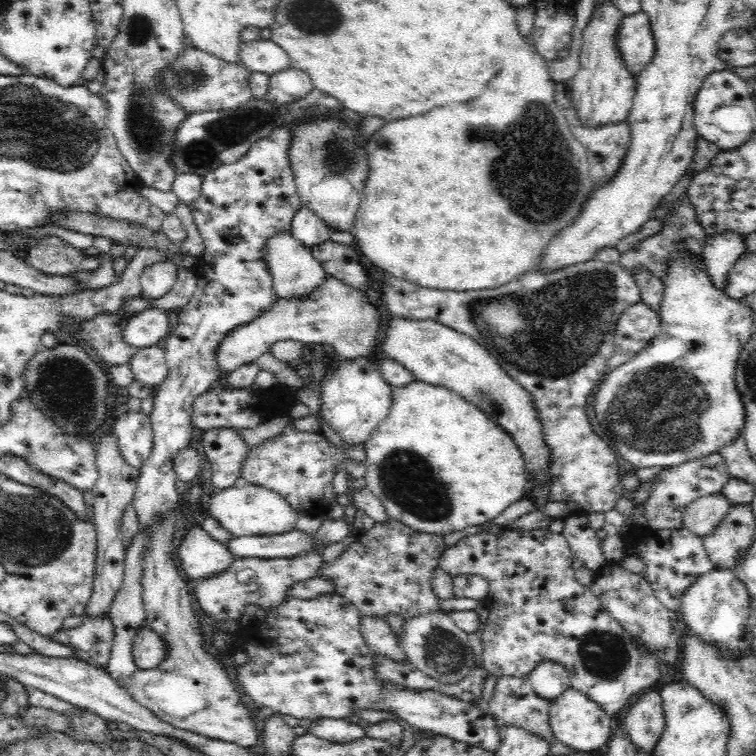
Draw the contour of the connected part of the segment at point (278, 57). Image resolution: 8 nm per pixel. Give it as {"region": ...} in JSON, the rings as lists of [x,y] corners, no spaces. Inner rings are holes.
{"region":[[[256,39],[240,42],[238,60],[250,72],[260,72],[268,76],[289,68],[290,61],[284,49],[270,39]]]}

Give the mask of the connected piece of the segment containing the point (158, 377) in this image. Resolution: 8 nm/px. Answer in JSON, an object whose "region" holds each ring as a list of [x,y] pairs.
{"region":[[[161,345],[138,349],[130,360],[128,367],[136,381],[158,387],[167,376],[165,353]]]}

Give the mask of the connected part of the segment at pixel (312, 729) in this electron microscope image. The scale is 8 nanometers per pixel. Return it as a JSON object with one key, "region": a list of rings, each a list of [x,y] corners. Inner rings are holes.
{"region":[[[321,718],[312,721],[308,728],[311,735],[332,742],[350,742],[365,735],[364,728],[348,719]]]}

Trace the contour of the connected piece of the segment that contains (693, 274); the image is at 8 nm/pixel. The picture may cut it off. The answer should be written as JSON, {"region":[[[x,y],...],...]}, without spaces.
{"region":[[[678,255],[669,262],[670,270],[668,276],[664,278],[664,302],[660,304],[661,332],[648,344],[644,351],[636,355],[627,363],[621,364],[614,370],[608,370],[607,374],[598,386],[598,392],[594,395],[594,412],[597,415],[598,422],[602,426],[602,430],[606,430],[604,434],[608,438],[612,438],[612,446],[619,457],[619,460],[632,469],[650,468],[652,466],[674,467],[710,454],[717,453],[724,444],[732,442],[734,438],[738,438],[738,434],[742,434],[742,426],[745,424],[745,413],[740,393],[736,389],[736,381],[734,381],[734,368],[736,368],[736,360],[740,355],[740,350],[744,344],[748,343],[754,328],[754,311],[750,309],[750,305],[746,305],[744,300],[730,299],[723,292],[718,291],[712,285],[710,278],[703,270],[701,259],[692,259],[688,255]]]}

